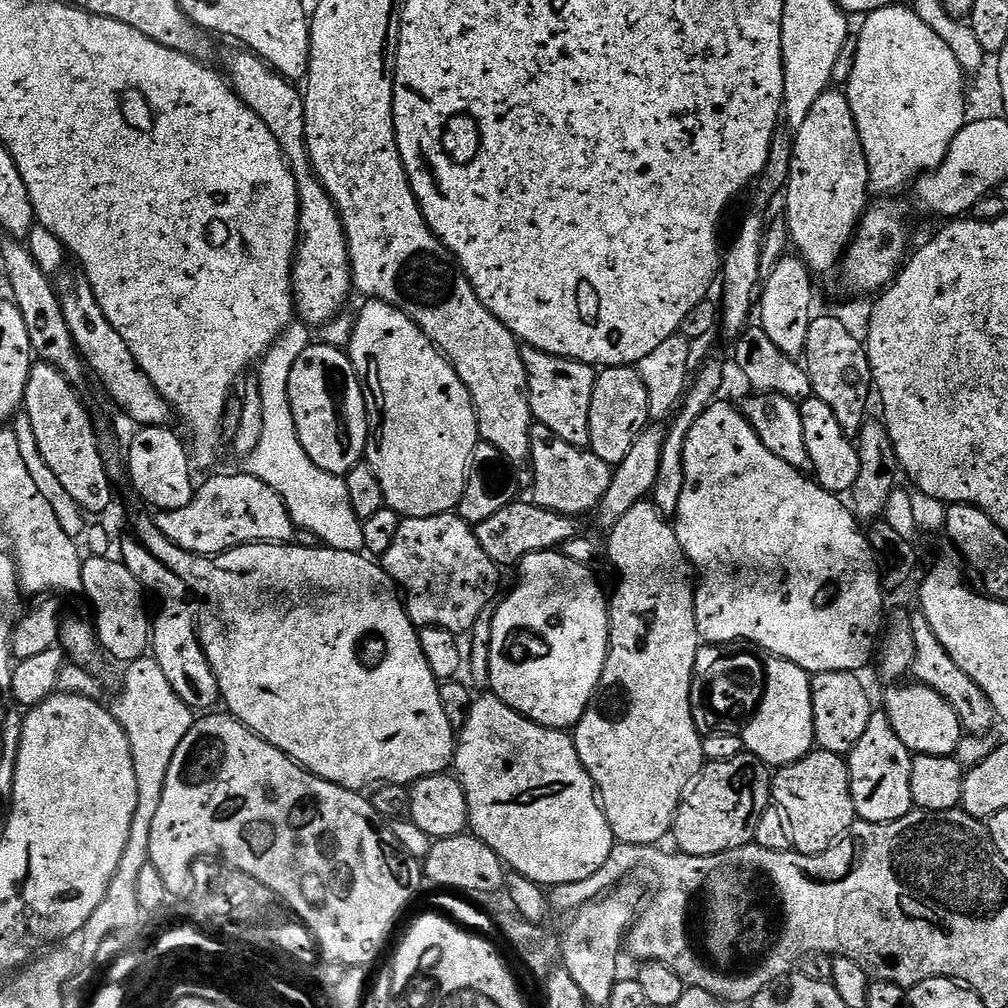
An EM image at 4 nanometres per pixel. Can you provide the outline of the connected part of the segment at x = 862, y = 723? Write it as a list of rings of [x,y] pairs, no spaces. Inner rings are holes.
[[[817,672],[812,676],[815,747],[826,752],[847,754],[862,738],[874,711],[861,677],[854,672]]]

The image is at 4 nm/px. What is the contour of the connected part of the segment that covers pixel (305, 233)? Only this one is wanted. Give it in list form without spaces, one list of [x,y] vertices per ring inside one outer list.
[[[236,51],[240,52],[229,58],[228,72],[226,71],[232,90],[247,108],[254,110],[254,114],[258,114],[258,118],[266,122],[270,134],[274,134],[282,154],[287,158],[289,168],[296,175],[300,238],[296,241],[296,259],[292,262],[294,312],[308,326],[323,326],[345,311],[344,303],[347,302],[348,295],[353,295],[354,292],[344,224],[330,194],[312,171],[306,146],[306,118],[301,89],[271,68],[255,52]]]

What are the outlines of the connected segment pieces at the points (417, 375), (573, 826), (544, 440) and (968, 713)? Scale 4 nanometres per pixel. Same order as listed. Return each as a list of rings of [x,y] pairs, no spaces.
[[[368,300],[360,308],[360,313],[355,313],[352,326],[352,340],[346,349],[351,361],[352,369],[356,377],[362,381],[364,390],[364,402],[368,410],[368,446],[366,449],[366,462],[374,470],[378,482],[382,482],[382,494],[387,507],[400,513],[401,517],[426,518],[427,516],[443,516],[459,509],[460,499],[466,486],[468,467],[470,466],[470,454],[474,454],[474,446],[481,443],[480,427],[476,421],[476,411],[472,405],[470,394],[458,378],[458,374],[452,368],[452,363],[444,357],[444,353],[429,340],[426,333],[416,325],[407,314],[390,306],[381,300]]]
[[[495,694],[488,696],[477,695],[472,701],[472,709],[466,718],[464,727],[459,729],[456,742],[456,754],[454,757],[454,775],[459,780],[462,790],[466,796],[466,806],[468,807],[468,828],[471,835],[477,836],[515,875],[525,876],[530,882],[541,886],[559,886],[570,882],[582,882],[590,878],[610,858],[610,850],[614,846],[614,837],[610,826],[604,817],[604,810],[600,806],[600,801],[596,794],[596,788],[592,784],[590,774],[582,766],[578,758],[575,739],[567,731],[559,728],[547,728],[541,724],[536,724],[532,720],[527,720],[522,714],[518,714],[506,702],[499,700]]]
[[[533,423],[530,433],[530,465],[532,464],[531,499],[539,508],[561,512],[563,516],[580,518],[583,512],[591,513],[599,506],[600,500],[609,489],[613,465],[602,462],[598,454],[588,448],[570,446],[562,442],[546,426]]]
[[[923,614],[913,615],[911,617],[911,622],[912,622],[913,640],[914,640],[914,654],[916,655],[916,657],[913,659],[913,664],[910,671],[911,675],[915,677],[915,679],[919,681],[919,683],[923,684],[925,688],[929,688],[930,690],[934,690],[935,692],[937,692],[938,695],[941,696],[942,699],[951,706],[951,708],[954,710],[954,714],[958,714],[958,718],[960,719],[961,729],[963,729],[965,733],[968,733],[968,734],[991,733],[992,731],[990,730],[992,728],[992,720],[995,721],[997,719],[997,715],[996,715],[996,711],[990,706],[990,702],[986,698],[986,694],[982,694],[982,690],[979,688],[979,686],[976,685],[976,683],[973,682],[972,679],[970,679],[970,677],[968,677],[965,674],[965,672],[959,668],[959,666],[957,666],[957,664],[954,662],[954,658],[950,658],[950,654],[946,654],[946,650],[942,646],[942,642],[938,642],[938,638],[934,634],[934,630],[932,629],[932,627],[930,627],[930,625],[928,625],[928,619],[926,619],[925,616],[923,616]]]

